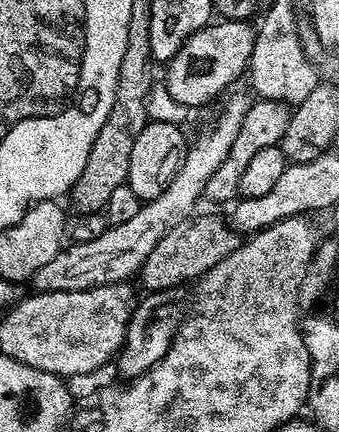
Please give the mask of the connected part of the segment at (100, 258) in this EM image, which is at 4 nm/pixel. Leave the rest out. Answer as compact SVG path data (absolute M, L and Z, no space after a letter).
M247 92L248 94L230 93L226 94L226 97L228 96L227 102L220 107L215 122L200 135L196 142L193 141L190 144L183 160L183 166L179 168L177 175L169 183L169 187L165 192L157 199L140 204L137 215L133 215L133 219L129 219L126 223L120 225L111 225L101 235L97 235L97 239L71 243L68 249L67 246L60 248L59 254L53 259L49 259L49 263L45 263L45 267L41 267L41 271L37 271L34 275L33 285L36 285L36 290L39 293L85 291L98 285L118 285L130 282L132 280L130 277L133 276L134 278L140 272L140 269L146 263L146 257L150 255L157 243L161 242L162 237L175 225L188 220L196 212L195 204L201 201L203 197L205 183L209 183L209 175L213 175L213 171L217 171L217 167L225 159L225 155L229 153L229 147L233 145L233 139L237 139L237 131L241 129L241 122L249 111L253 97L250 92Z

